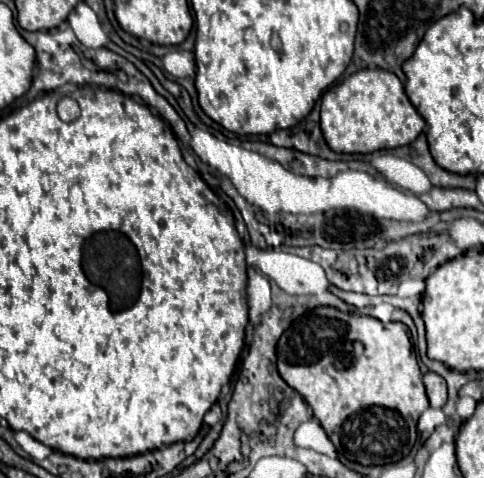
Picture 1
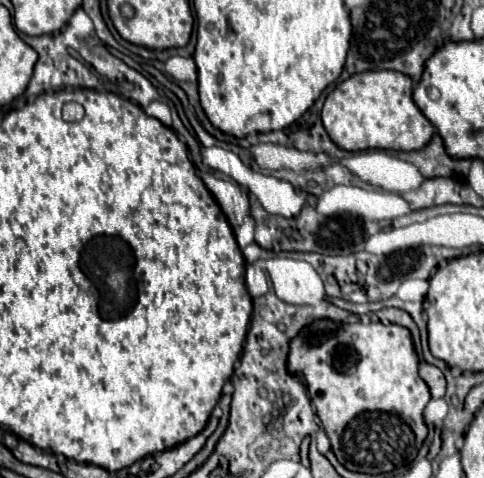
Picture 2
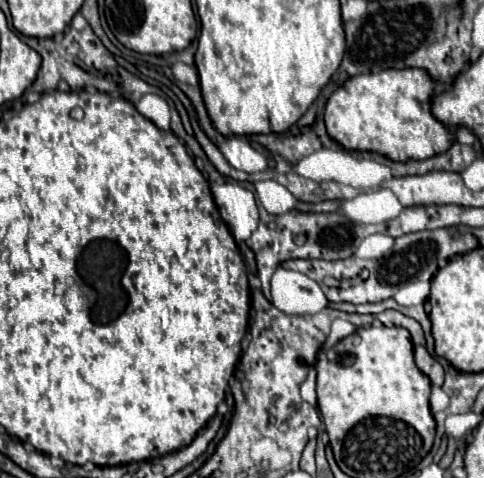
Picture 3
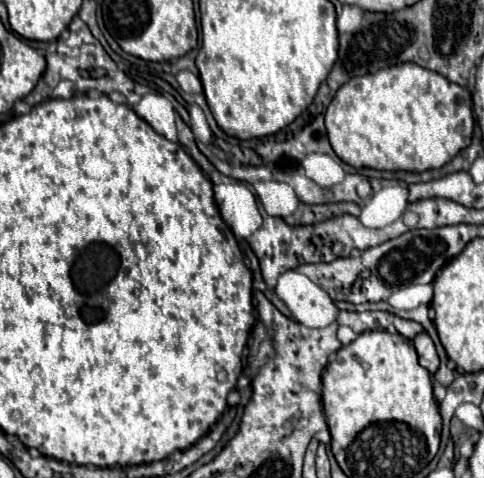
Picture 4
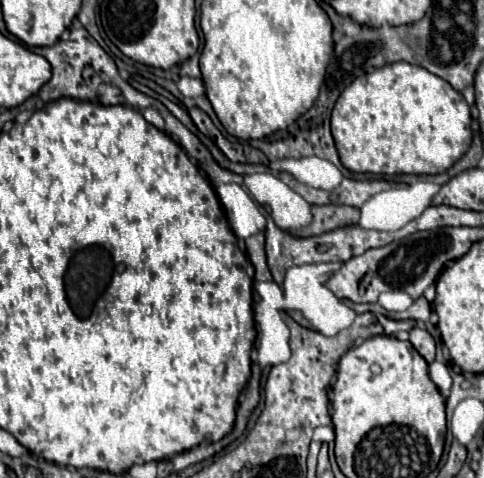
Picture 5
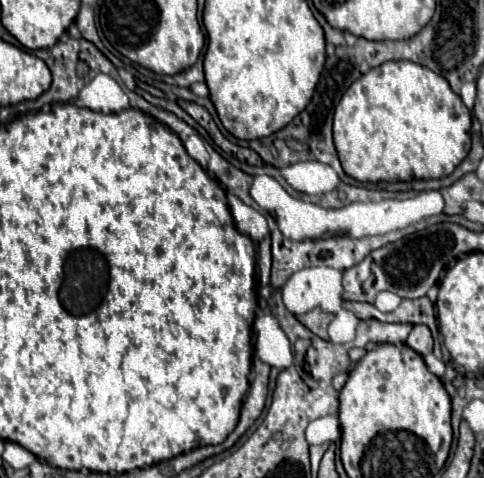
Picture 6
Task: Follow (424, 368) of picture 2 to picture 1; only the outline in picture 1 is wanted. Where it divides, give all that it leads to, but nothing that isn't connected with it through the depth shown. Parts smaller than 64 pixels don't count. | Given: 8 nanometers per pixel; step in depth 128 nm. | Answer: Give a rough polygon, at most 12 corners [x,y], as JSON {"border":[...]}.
{"border":[[424,374],[430,406],[442,408],[448,400],[444,378]]}

